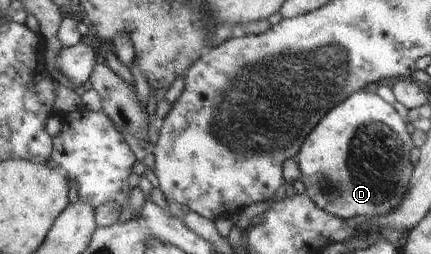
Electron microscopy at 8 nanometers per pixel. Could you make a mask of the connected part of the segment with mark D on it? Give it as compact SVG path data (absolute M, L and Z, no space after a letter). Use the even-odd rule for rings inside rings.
M361 89L334 106L327 120L321 120L302 144L295 161L300 168L299 180L305 185L306 195L319 208L344 221L355 216L373 218L390 214L409 194L409 178L414 172L409 160L411 148L411 134L407 132L407 126L395 108L377 93Z

